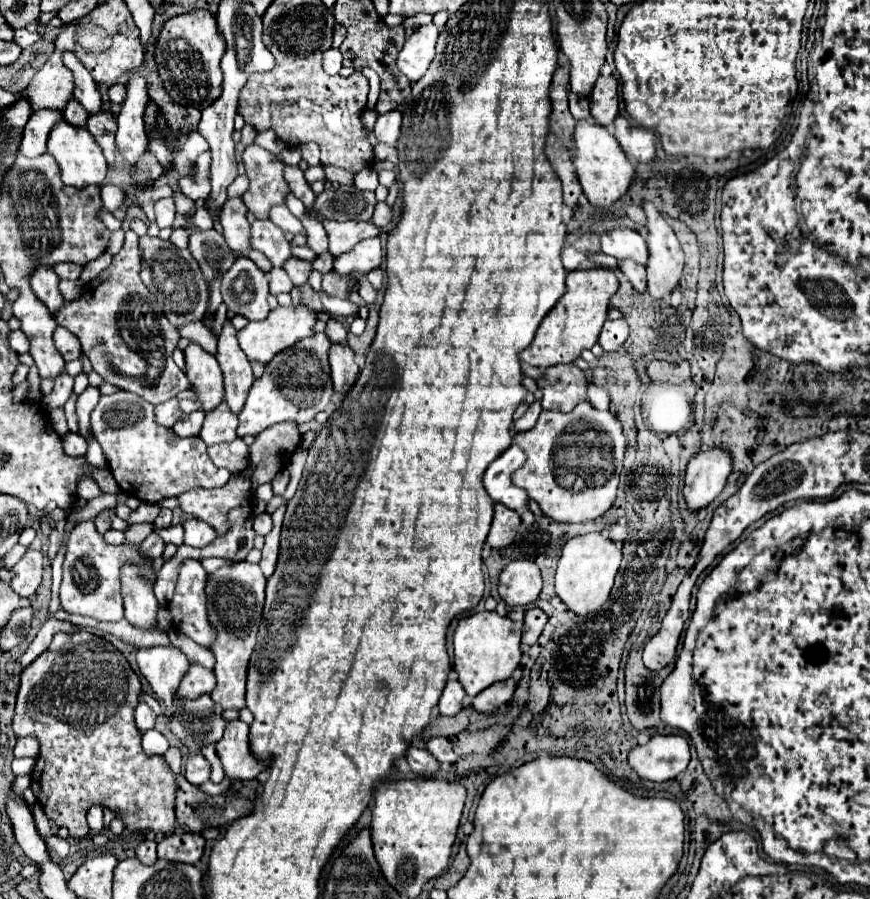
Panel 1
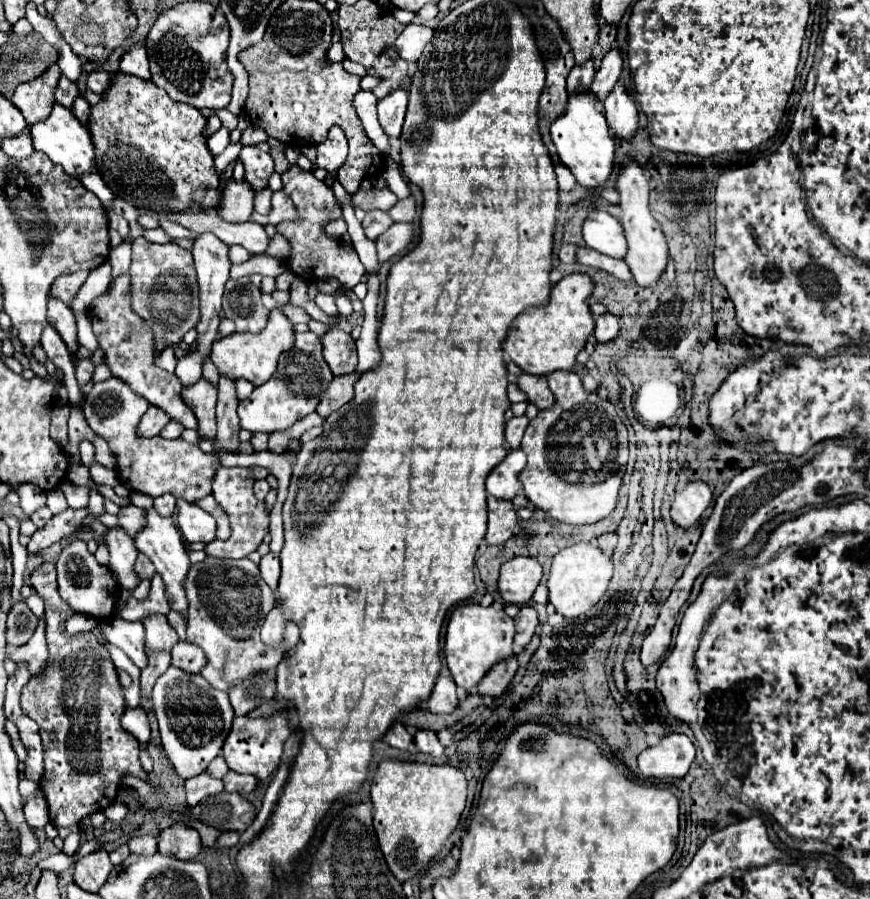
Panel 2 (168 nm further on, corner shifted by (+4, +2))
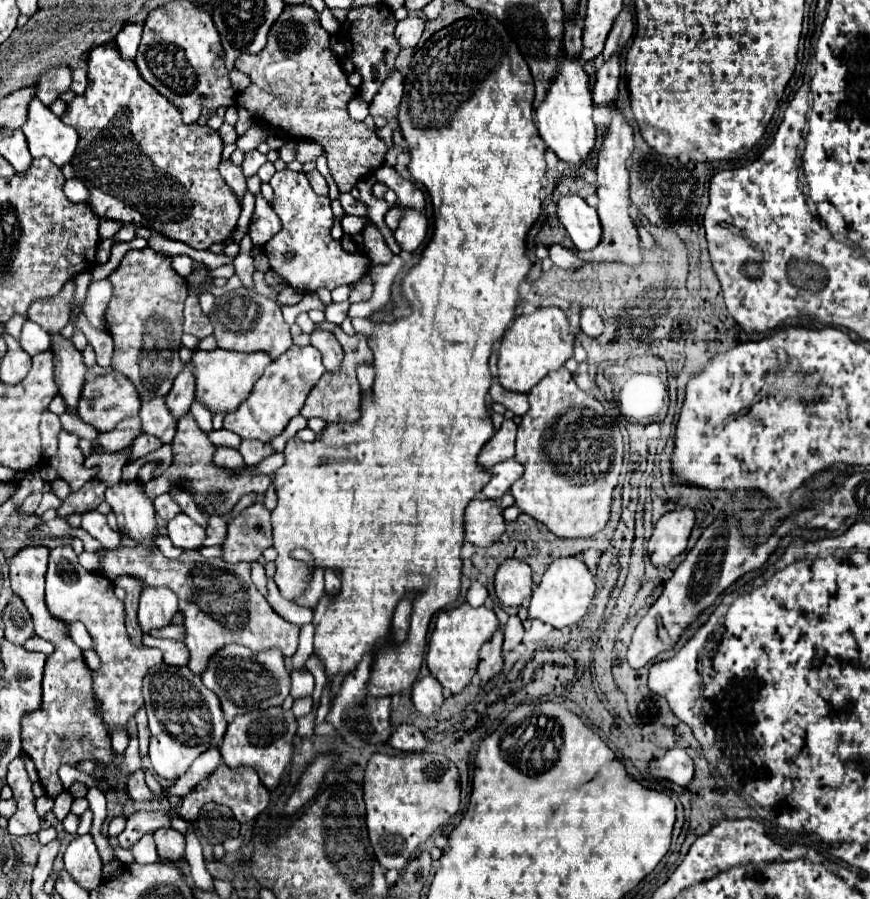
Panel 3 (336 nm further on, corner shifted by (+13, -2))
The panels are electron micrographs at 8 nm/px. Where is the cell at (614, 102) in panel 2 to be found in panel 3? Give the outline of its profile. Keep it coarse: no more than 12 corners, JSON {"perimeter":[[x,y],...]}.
{"perimeter":[[619,53],[597,63],[595,103],[617,99]]}

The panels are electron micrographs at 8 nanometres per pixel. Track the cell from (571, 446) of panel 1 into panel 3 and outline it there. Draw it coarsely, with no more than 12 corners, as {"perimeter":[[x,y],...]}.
{"perimeter":[[567,369],[531,389],[511,485],[559,539],[607,525],[623,437]]}

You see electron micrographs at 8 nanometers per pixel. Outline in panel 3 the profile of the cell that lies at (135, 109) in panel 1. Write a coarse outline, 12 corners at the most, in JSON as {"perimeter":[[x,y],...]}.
{"perimeter":[[129,23],[115,37],[125,59],[135,59],[143,23]]}

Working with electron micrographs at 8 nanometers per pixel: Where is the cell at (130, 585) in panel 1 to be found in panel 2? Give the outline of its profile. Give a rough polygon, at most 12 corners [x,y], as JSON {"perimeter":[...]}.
{"perimeter":[[122,527],[106,537],[108,567],[122,591],[140,585],[134,573],[138,555],[134,539]]}

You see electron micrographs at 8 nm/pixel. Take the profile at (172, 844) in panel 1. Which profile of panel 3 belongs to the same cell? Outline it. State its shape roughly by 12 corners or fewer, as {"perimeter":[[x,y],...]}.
{"perimeter":[[175,829],[155,831],[157,853],[165,861],[179,861],[185,837]]}

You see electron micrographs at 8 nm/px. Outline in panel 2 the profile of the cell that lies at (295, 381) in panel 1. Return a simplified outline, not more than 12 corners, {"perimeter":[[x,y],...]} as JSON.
{"perimeter":[[298,333],[274,377],[238,405],[272,433],[316,411],[334,375],[320,337]]}

